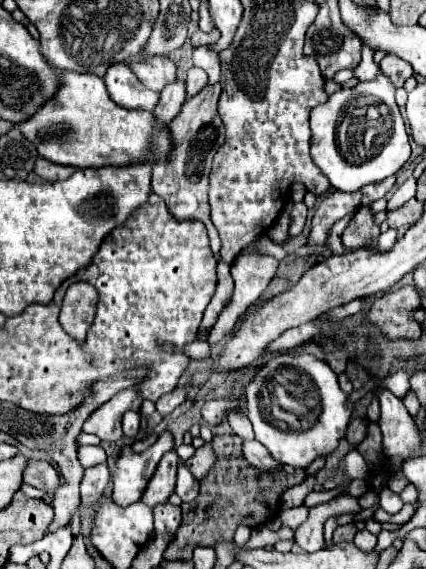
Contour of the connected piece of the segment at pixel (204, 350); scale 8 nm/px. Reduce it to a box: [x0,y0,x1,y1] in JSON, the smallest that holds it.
[184,341,210,359]

